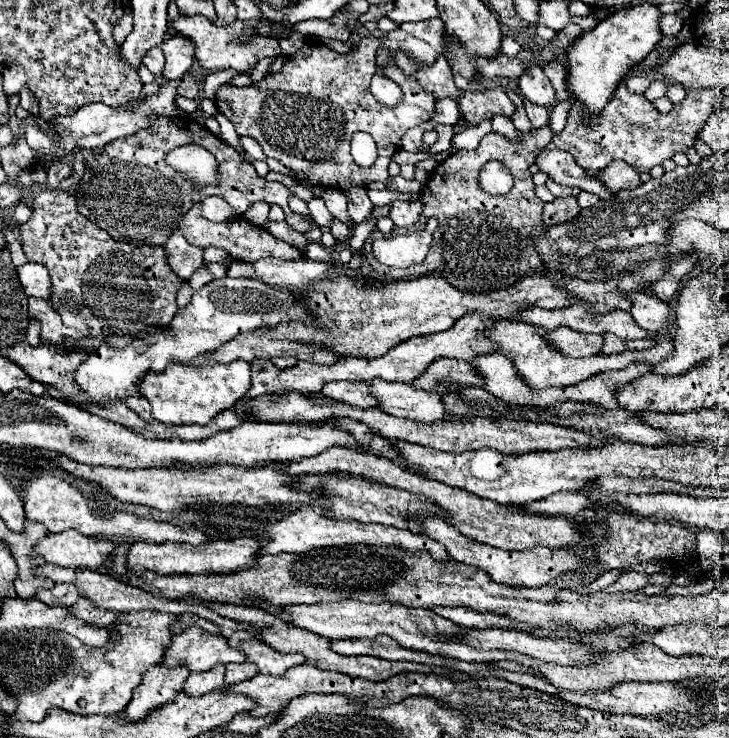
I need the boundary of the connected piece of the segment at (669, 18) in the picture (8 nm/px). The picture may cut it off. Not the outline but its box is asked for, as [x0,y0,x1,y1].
[660,13,684,37]

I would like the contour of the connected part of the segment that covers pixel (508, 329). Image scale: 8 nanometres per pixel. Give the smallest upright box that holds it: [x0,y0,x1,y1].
[494,323,674,389]

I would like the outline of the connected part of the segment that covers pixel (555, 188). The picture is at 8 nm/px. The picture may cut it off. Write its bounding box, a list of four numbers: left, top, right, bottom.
[546,177,580,197]

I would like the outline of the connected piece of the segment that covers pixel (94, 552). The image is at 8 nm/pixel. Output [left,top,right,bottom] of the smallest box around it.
[34,529,114,569]

